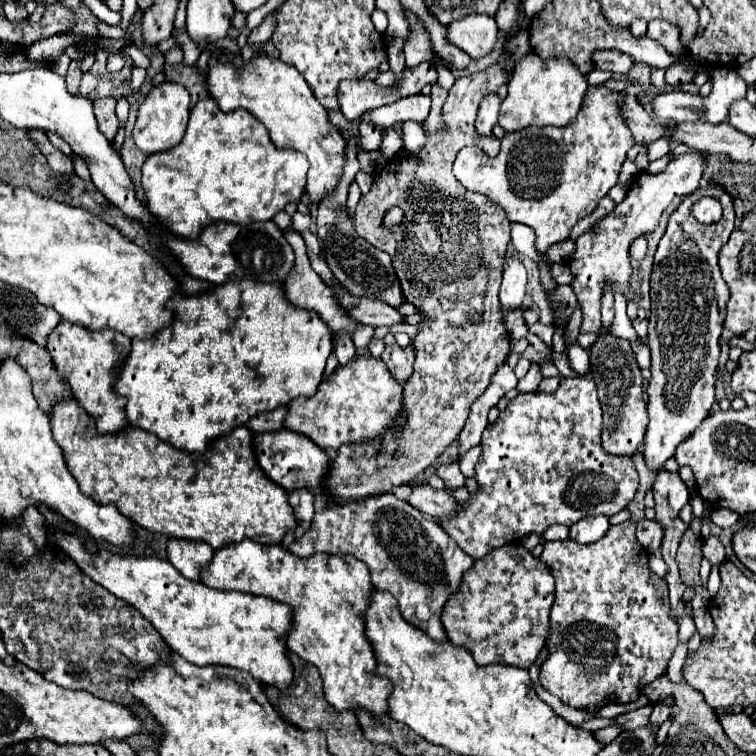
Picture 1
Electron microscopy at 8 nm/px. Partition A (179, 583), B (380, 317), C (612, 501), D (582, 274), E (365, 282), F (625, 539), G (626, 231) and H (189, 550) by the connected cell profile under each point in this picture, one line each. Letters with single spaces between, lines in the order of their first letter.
A
B
C
D G
E
F
H

